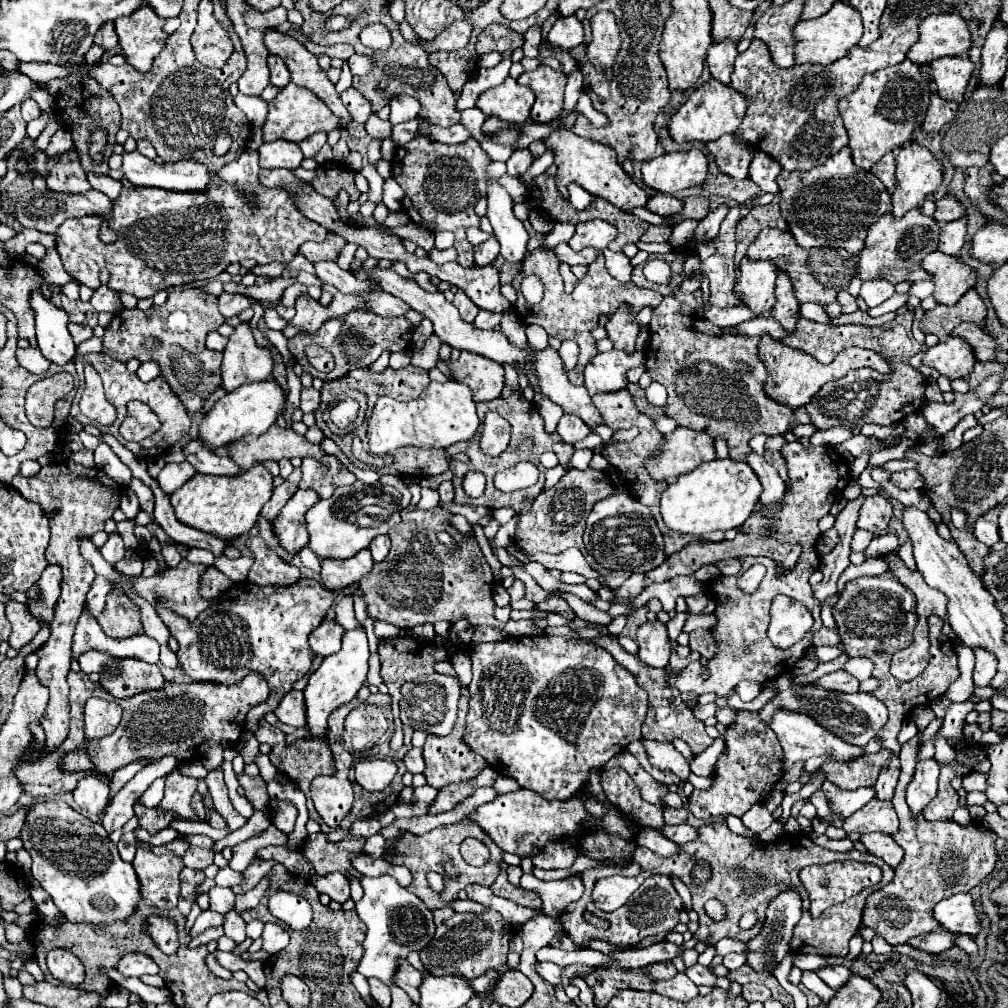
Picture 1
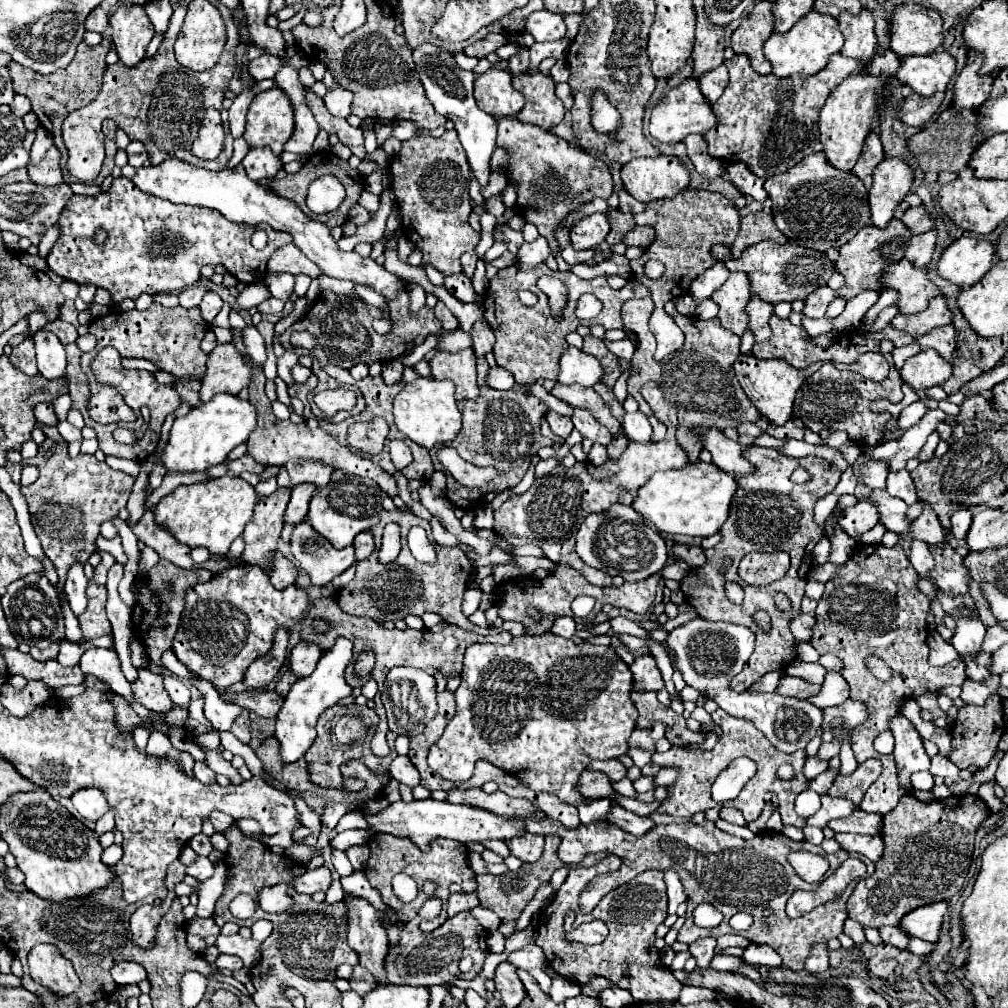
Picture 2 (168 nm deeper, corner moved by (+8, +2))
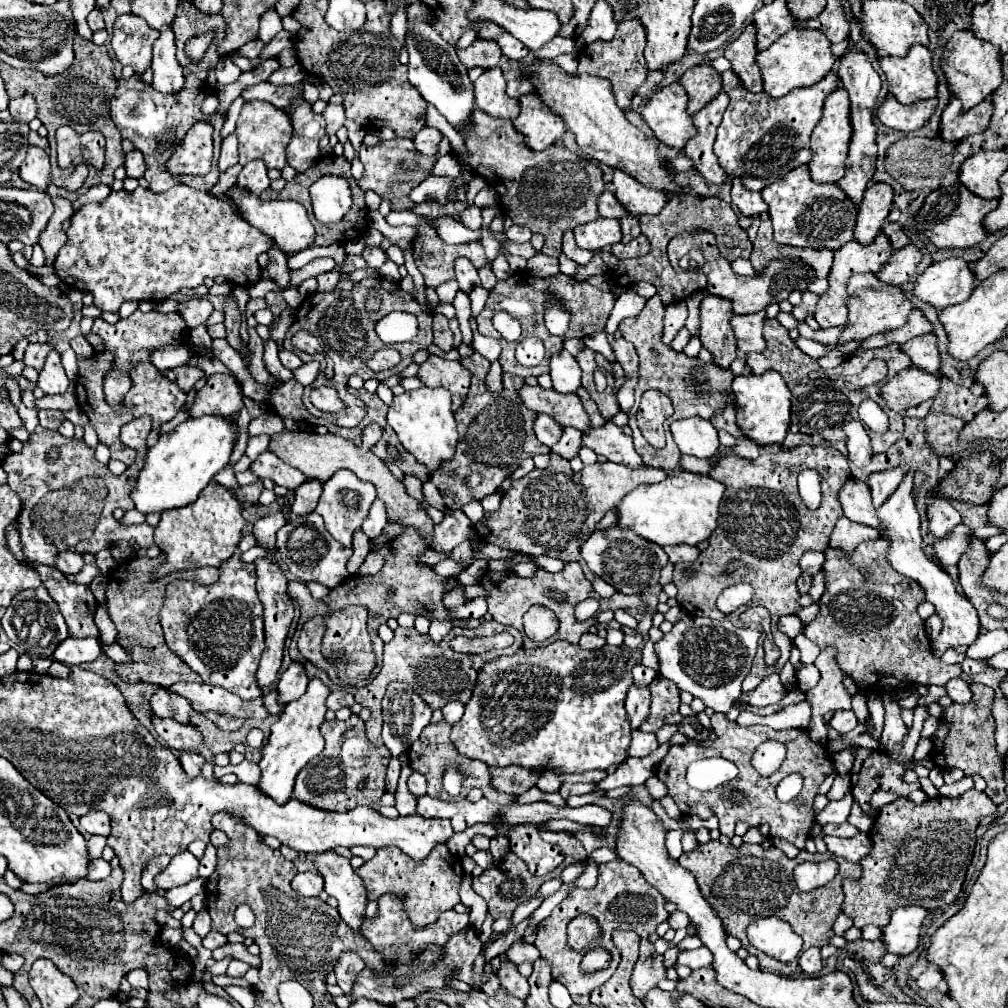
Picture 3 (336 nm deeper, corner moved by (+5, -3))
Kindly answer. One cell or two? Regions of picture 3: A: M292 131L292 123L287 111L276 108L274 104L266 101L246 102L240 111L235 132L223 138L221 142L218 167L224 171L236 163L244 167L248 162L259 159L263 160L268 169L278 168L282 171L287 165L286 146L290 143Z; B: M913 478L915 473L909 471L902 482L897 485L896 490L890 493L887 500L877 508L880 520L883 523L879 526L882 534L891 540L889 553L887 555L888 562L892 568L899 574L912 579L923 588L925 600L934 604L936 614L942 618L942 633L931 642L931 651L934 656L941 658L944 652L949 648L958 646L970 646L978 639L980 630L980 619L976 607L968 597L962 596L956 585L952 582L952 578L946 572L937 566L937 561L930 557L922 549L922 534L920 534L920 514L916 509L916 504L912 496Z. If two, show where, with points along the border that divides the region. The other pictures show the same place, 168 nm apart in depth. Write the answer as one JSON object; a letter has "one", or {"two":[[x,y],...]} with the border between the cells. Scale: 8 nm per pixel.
{"A":{"two":[[235,131],[237,147],[239,162]]},"B":"one"}

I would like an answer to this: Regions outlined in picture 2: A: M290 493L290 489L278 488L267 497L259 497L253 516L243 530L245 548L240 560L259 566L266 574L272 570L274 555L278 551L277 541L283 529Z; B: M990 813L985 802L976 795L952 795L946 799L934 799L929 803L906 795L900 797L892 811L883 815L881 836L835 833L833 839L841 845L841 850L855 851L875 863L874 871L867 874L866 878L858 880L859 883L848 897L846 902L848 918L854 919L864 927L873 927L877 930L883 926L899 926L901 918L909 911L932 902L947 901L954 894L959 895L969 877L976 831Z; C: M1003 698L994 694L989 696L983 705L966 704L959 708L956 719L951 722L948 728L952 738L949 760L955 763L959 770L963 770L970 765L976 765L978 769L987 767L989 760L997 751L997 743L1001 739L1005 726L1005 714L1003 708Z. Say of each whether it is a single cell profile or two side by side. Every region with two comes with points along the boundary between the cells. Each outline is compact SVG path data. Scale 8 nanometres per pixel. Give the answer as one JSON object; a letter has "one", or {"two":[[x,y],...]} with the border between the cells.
{"A":"one","B":{"two":[[881,836],[883,853],[875,863]]},"C":"one"}

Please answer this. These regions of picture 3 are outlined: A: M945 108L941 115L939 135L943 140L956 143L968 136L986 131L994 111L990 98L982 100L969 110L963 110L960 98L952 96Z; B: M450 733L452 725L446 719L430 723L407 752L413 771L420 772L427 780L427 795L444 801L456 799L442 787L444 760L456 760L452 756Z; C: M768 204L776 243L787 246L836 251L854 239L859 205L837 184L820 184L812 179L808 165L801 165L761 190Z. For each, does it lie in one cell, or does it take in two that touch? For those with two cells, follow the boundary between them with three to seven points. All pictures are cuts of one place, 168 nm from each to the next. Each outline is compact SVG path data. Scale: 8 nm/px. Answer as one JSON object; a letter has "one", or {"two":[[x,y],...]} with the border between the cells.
{"A":"one","B":"one","C":"one"}

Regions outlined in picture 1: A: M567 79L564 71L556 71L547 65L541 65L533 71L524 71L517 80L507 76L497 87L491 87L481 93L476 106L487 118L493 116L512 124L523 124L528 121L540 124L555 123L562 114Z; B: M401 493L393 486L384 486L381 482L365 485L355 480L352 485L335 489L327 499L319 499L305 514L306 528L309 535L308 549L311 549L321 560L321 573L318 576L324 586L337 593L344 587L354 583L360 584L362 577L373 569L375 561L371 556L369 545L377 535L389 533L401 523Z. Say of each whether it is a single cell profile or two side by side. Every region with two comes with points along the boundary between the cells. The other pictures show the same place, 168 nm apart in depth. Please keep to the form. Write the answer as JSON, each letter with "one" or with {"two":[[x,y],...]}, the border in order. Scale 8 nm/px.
{"A":{"two":[[516,81],[526,85],[535,97],[530,109],[530,120]]},"B":{"two":[[367,548],[365,547],[357,551],[348,558],[321,560]]}}

